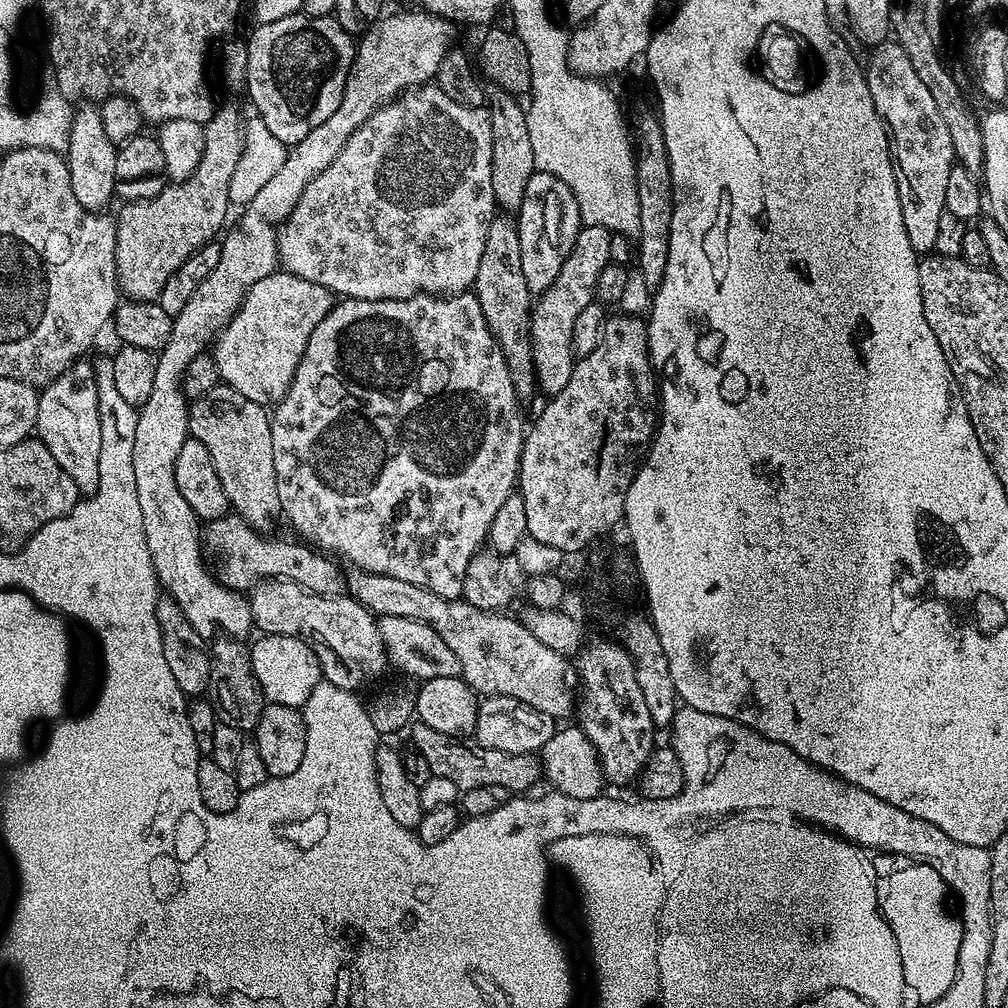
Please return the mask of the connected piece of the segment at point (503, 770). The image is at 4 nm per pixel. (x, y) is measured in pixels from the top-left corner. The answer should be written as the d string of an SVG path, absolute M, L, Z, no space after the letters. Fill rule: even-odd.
M419 722L411 725L411 747L417 748L430 762L433 776L450 778L457 790L465 790L478 786L504 786L511 794L524 794L528 787L542 776L542 765L535 755L505 754L502 750L490 750L475 742L438 734L438 730L430 730L430 726Z

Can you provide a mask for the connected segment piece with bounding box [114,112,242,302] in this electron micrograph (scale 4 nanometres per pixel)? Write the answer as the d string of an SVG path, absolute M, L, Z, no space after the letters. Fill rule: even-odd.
M231 112L212 115L208 123L204 125L204 153L202 162L194 170L194 174L188 180L169 183L169 188L161 190L157 196L144 200L141 204L128 204L120 212L120 217L115 217L116 225L116 283L121 293L125 292L128 300L159 301L162 286L194 254L203 244L211 244L217 239L216 231L224 224L228 216L230 201L231 175L239 160L241 150L242 120L232 116Z

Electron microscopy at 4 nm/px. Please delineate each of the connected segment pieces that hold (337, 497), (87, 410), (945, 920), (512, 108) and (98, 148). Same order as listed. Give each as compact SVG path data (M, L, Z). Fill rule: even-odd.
M475 291L445 296L421 294L405 300L341 299L328 311L326 318L314 326L314 334L310 334L310 342L306 342L306 350L288 393L275 405L270 416L274 470L283 519L288 519L309 545L337 557L345 556L350 563L357 564L357 569L402 578L402 582L414 582L414 586L422 586L447 600L457 599L464 591L466 570L472 557L481 551L480 542L487 539L498 506L506 502L518 484L520 450L526 435L526 424L520 421L519 407L504 351L488 329L488 319Z
M81 358L56 380L43 385L36 401L35 435L39 443L54 454L54 462L70 474L81 497L94 496L98 490L98 462L105 434L99 429L98 394L95 370L87 359Z
M912 868L912 872L900 872L888 880L888 920L892 920L896 941L900 942L907 968L908 980L916 984L917 992L924 1000L939 996L952 979L952 968L958 968L956 944L962 944L964 924L956 924L960 913L948 905L950 889L942 876L936 876L932 868ZM896 880L900 884L912 884L904 892L896 892Z
M495 89L490 96L490 115L492 117L492 164L491 186L497 207L508 214L519 213L525 198L526 184L536 169L534 152L531 149L527 113L515 101L511 93Z
M80 106L75 109L70 134L68 135L68 151L66 159L70 170L70 186L74 190L74 198L82 202L87 212L99 213L108 204L112 191L118 187L116 178L116 154L118 148L106 138L102 130L102 118L99 107Z

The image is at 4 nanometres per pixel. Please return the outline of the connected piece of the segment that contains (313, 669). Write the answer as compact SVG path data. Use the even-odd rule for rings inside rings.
M261 635L260 640L251 647L252 664L265 699L271 704L303 707L307 705L310 694L322 682L324 668L319 656L307 641L299 636Z

